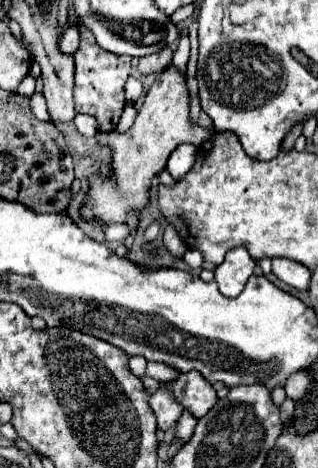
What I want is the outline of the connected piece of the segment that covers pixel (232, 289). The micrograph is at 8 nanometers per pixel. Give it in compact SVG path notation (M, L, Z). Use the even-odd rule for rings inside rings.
M236 247L228 251L224 263L218 265L214 271L220 291L226 297L236 297L244 289L250 275L254 273L254 267L256 261L252 259L252 255L248 255L246 247Z

